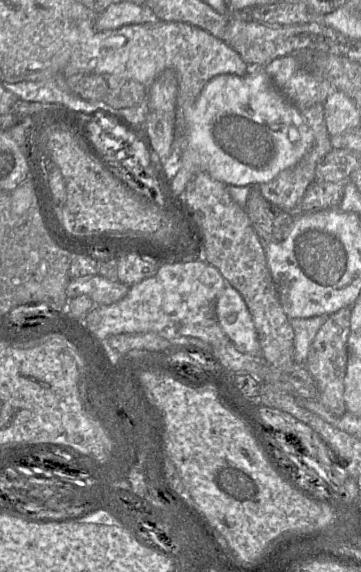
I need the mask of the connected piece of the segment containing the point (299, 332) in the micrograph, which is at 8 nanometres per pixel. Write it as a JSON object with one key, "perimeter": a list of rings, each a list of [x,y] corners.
{"perimeter":[[[320,315],[310,318],[290,319],[294,331],[293,361],[295,363],[305,364],[310,346],[329,316]]]}

